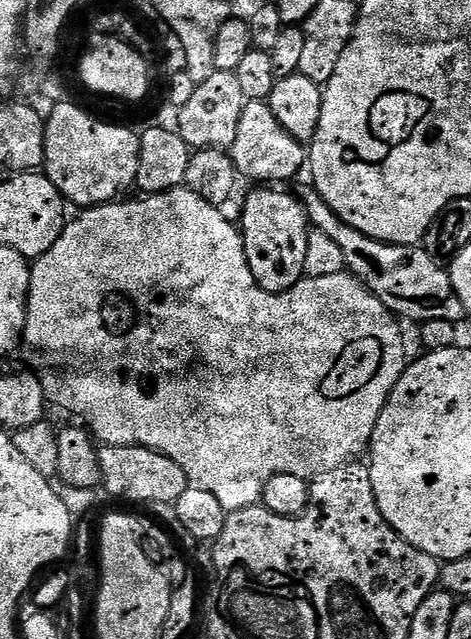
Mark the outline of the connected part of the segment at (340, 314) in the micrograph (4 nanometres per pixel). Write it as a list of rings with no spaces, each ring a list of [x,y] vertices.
[[[183,186],[173,188],[171,192],[161,192],[158,196],[147,195],[142,200],[130,200],[127,204],[123,202],[111,202],[109,204],[100,204],[96,208],[87,208],[81,214],[69,221],[66,229],[60,234],[60,238],[56,238],[56,246],[52,246],[52,250],[48,250],[48,254],[38,257],[33,261],[30,270],[30,297],[28,298],[28,306],[26,307],[26,334],[24,337],[25,347],[31,348],[32,351],[38,352],[38,364],[41,375],[48,378],[46,384],[46,394],[51,405],[59,404],[62,408],[67,408],[70,412],[75,412],[79,416],[79,421],[85,422],[91,433],[103,445],[119,448],[120,446],[128,446],[133,448],[151,448],[153,452],[162,452],[168,458],[172,458],[186,475],[187,481],[193,487],[200,490],[208,490],[208,494],[213,494],[219,500],[220,506],[224,506],[227,513],[239,512],[241,508],[255,507],[261,501],[264,490],[268,486],[268,482],[272,478],[276,478],[280,474],[296,474],[300,479],[310,482],[315,476],[324,474],[328,470],[336,470],[342,464],[351,463],[355,458],[367,451],[370,447],[370,439],[376,430],[376,422],[380,418],[380,414],[384,410],[384,406],[388,402],[388,398],[392,394],[392,390],[396,386],[396,382],[400,382],[400,378],[404,374],[408,363],[408,355],[406,356],[406,340],[402,337],[403,325],[396,319],[394,313],[389,312],[384,306],[384,302],[380,302],[380,298],[376,298],[362,285],[357,278],[351,276],[349,271],[340,274],[328,274],[327,276],[306,276],[298,281],[296,286],[292,286],[286,292],[269,292],[264,290],[256,282],[256,278],[252,274],[252,270],[248,266],[248,254],[244,250],[244,242],[238,224],[233,224],[224,218],[224,214],[220,212],[217,204],[210,204],[200,194],[191,192],[190,189]]]

